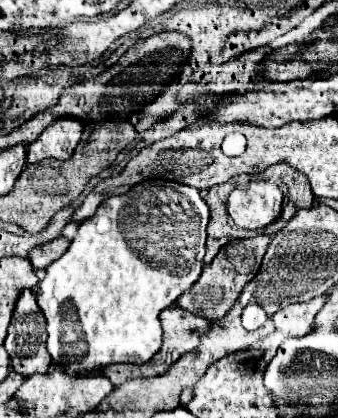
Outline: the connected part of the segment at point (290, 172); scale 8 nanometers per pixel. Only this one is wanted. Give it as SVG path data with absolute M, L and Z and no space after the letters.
M277 164L277 166L271 166L267 172L261 174L263 180L269 180L269 178L277 178L279 182L283 182L283 186L287 188L287 198L283 202L283 210L279 214L279 218L283 222L287 222L299 208L311 208L313 204L313 192L311 192L311 186L307 182L305 176L301 176L299 172L295 172L289 164Z

